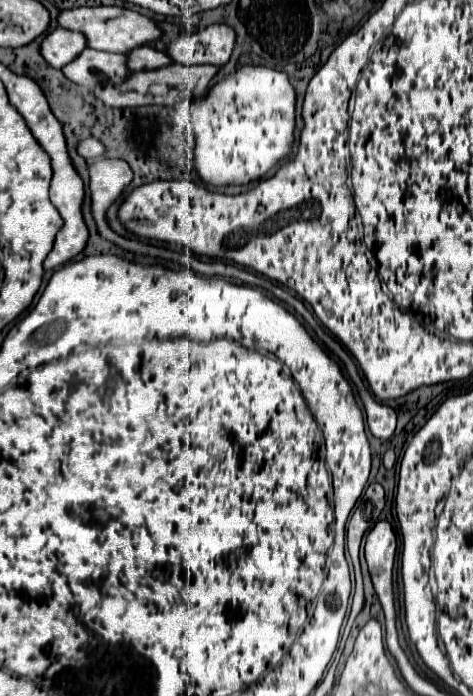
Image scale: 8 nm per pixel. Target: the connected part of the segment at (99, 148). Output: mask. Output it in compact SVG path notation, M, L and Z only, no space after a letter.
M82 139L76 147L78 155L84 159L102 159L104 157L104 145L98 139Z

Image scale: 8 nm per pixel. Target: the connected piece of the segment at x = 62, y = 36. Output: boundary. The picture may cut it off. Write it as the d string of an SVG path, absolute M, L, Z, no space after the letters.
M54 29L52 33L44 35L40 43L40 55L56 69L64 67L72 57L76 57L82 49L86 49L86 41L82 33L66 31L66 29Z

